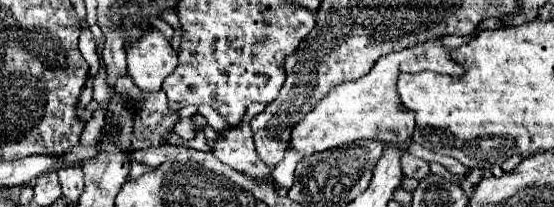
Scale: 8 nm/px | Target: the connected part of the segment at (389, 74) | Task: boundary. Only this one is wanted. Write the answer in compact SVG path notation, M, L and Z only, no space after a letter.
M428 41L426 45L414 45L398 53L388 53L386 57L380 57L364 77L334 87L322 101L318 101L316 107L298 125L294 125L290 149L298 151L302 157L310 157L330 147L340 147L360 139L378 139L394 145L406 143L414 131L414 113L400 109L396 79L400 73L418 73L426 69L450 75L462 73L462 67L450 55L450 49L442 47L438 41Z

